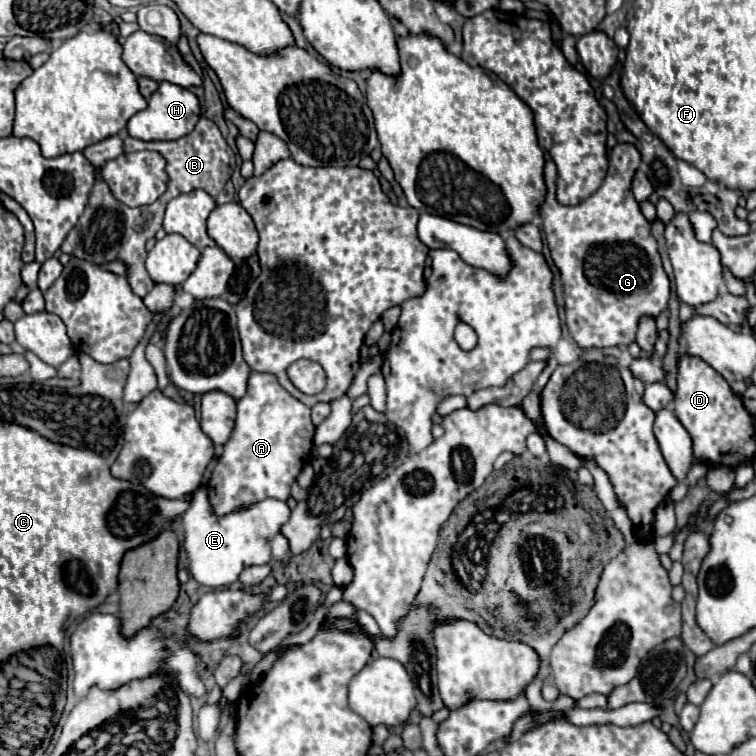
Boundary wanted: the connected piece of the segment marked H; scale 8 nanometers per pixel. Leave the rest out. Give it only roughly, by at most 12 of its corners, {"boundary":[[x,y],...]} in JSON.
{"boundary":[[159,82],[127,122],[139,140],[177,140],[195,128],[193,92]]}

